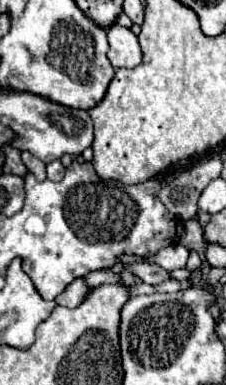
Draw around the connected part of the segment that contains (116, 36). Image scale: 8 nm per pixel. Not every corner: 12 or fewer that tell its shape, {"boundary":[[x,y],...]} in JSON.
{"boundary":[[122,25],[108,29],[108,59],[120,67],[142,61],[138,37]]}

